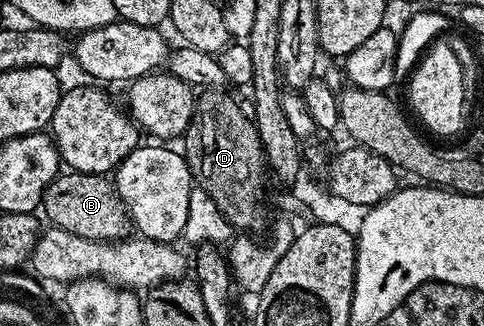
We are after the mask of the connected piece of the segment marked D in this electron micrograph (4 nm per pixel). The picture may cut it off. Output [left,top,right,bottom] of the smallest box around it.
[182,89,269,233]

